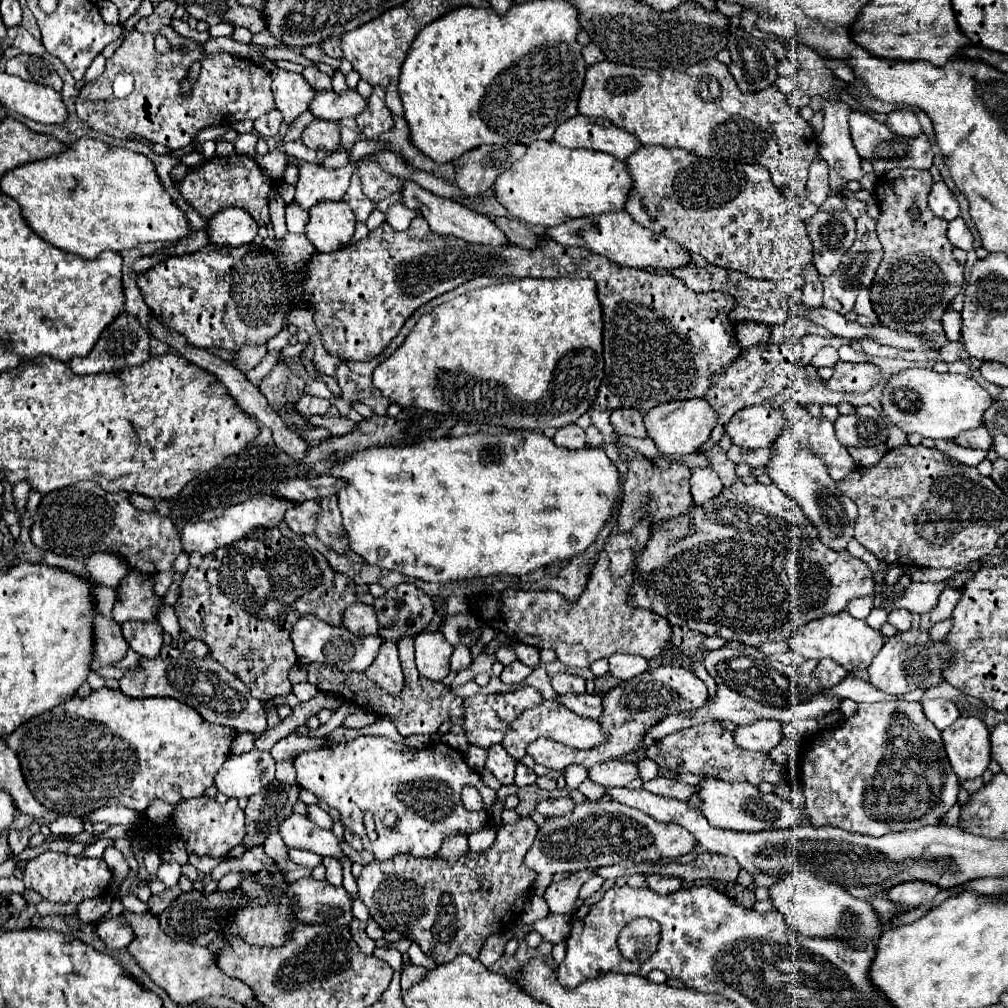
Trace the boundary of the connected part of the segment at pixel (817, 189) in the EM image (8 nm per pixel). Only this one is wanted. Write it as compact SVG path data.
M817 156L817 160L813 160L811 168L809 168L809 178L807 178L807 196L813 204L821 204L827 194L829 194L829 180L827 180L827 170L825 168L825 160L821 160Z

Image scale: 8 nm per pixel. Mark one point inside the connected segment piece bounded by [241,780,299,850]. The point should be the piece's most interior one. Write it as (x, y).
(264, 812)

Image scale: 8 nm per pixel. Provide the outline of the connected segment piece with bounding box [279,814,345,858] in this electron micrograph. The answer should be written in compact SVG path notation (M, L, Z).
M291 814L283 824L279 832L289 848L301 848L301 850L311 850L321 856L333 856L333 858L345 858L339 840L331 830L319 828L313 824L307 816L301 814Z

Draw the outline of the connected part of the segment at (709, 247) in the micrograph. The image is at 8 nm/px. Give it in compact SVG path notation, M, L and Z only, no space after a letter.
M639 146L625 160L625 166L633 178L633 188L625 202L625 210L631 218L639 226L667 236L681 248L705 256L709 264L743 272L749 278L773 282L805 276L807 268L813 264L813 246L805 232L805 222L791 210L763 166L699 158L691 152L665 146Z

